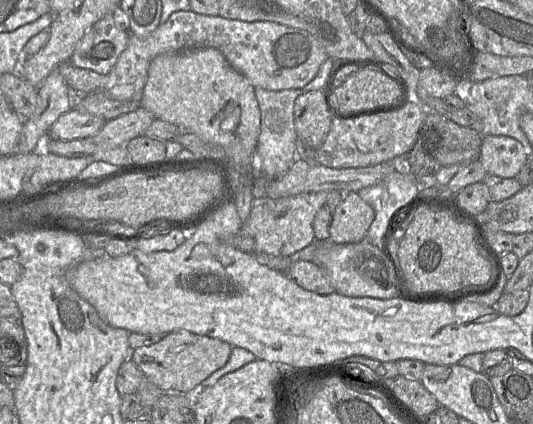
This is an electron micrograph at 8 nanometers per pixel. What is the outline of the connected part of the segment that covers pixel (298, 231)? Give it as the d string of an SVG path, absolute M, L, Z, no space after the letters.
M258 191L251 213L243 223L243 228L255 239L255 253L290 257L315 242L313 220L328 194L328 191L318 191L273 199Z

